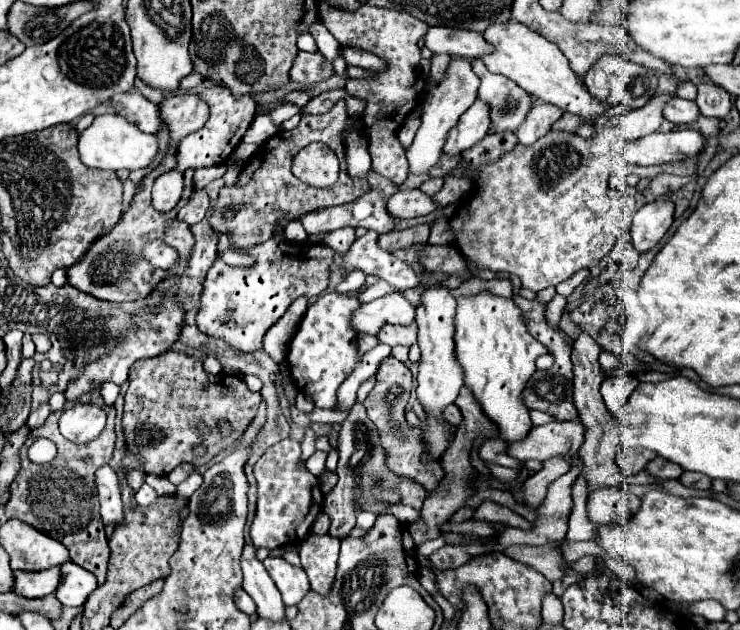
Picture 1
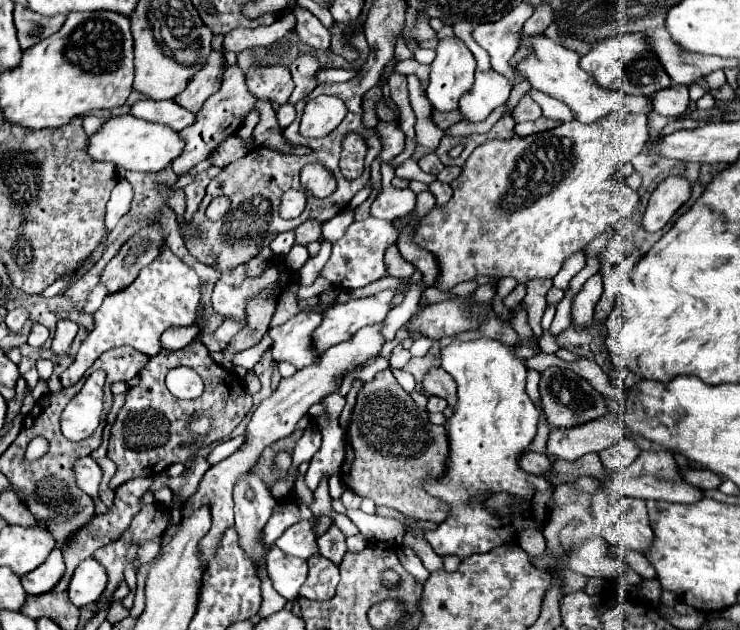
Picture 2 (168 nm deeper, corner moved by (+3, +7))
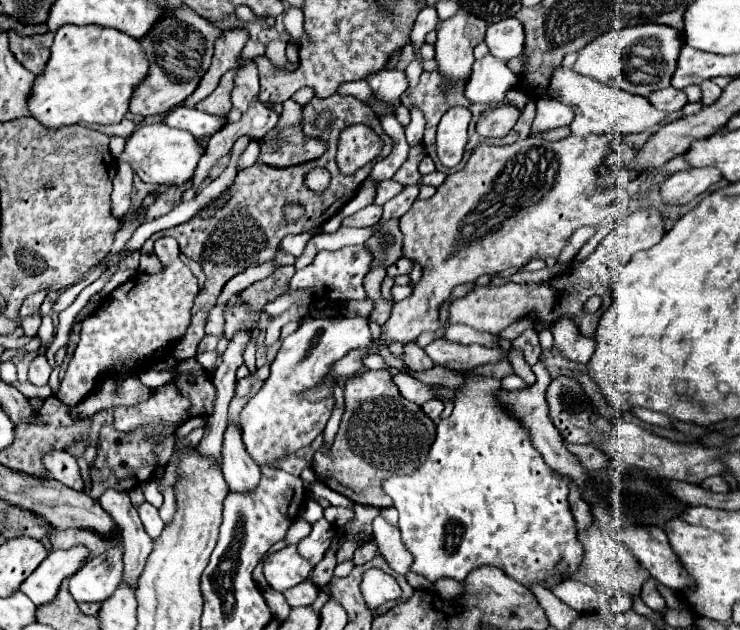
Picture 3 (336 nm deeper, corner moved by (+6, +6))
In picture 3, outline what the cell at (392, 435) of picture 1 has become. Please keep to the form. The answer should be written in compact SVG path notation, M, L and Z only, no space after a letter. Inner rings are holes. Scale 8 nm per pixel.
M364 370L348 378L344 398L346 412L340 430L328 452L316 450L312 470L322 484L356 504L390 508L392 500L382 492L382 482L394 474L414 472L426 460L436 438L436 424L418 404L400 396L388 370Z

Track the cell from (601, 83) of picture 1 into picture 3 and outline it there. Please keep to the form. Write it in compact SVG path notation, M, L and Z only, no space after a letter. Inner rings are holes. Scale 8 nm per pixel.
M640 24L636 28L620 28L598 36L586 48L582 48L572 70L576 70L576 74L590 76L602 84L626 90L630 94L650 96L654 90L670 86L682 46L684 38L680 30L664 28L664 24ZM650 46L654 46L654 52L650 50Z

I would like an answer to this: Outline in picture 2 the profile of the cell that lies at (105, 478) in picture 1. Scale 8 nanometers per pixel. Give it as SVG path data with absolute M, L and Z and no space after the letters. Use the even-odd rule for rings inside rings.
M83 457L75 463L75 477L77 477L77 485L81 491L85 491L91 497L99 497L103 471L93 457Z

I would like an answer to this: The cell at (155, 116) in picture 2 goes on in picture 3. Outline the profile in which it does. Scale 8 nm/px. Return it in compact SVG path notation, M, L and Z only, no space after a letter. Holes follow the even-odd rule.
M178 106L172 112L168 112L166 124L172 126L172 128L188 130L196 138L212 138L212 134L216 134L226 124L226 118L204 114L196 108Z

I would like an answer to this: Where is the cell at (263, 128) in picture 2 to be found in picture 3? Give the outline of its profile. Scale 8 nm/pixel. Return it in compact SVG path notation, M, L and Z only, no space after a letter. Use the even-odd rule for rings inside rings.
M286 100L284 112L278 124L260 140L260 156L256 162L288 168L320 158L328 144L318 138L308 138L302 132L302 106L294 100Z

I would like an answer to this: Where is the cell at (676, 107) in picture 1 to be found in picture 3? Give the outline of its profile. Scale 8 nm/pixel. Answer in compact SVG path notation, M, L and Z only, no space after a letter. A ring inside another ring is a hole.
M672 86L664 88L664 90L656 90L648 96L648 100L652 102L654 108L658 110L664 110L664 112L676 112L676 110L682 110L686 106L686 94L682 90L676 90Z

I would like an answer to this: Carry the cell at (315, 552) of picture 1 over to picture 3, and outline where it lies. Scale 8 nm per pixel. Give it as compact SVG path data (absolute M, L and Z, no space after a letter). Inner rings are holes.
M306 580L306 582L302 582L302 584L298 584L298 586L290 588L290 590L286 590L284 596L286 596L286 602L288 602L290 608L308 606L308 604L312 604L316 600L318 588L310 580Z

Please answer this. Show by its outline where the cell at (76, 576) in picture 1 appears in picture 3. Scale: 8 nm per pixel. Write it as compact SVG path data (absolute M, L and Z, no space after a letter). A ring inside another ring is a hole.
M112 546L104 554L94 556L80 572L76 572L70 578L70 594L74 596L74 600L76 602L104 602L104 600L108 600L122 582L122 568L124 568L122 556L124 556L122 546Z

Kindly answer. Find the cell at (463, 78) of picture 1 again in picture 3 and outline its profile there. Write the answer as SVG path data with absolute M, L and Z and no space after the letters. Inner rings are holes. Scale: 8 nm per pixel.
M458 8L452 18L444 20L436 40L438 72L448 80L468 78L474 64L472 48L484 40L484 32L486 22L464 12L464 8Z

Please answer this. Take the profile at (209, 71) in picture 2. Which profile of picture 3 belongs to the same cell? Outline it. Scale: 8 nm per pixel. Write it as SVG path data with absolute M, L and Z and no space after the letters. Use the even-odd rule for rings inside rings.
M230 28L220 34L220 38L214 44L212 66L200 80L194 94L190 94L186 98L186 106L196 106L200 98L206 98L216 88L216 84L224 72L234 70L238 66L238 58L242 54L242 48L248 42L248 38L250 38L250 34L242 28Z

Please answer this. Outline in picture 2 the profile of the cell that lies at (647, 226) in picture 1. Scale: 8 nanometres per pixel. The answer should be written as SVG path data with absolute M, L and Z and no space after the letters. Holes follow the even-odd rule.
M667 177L651 193L649 205L643 213L641 227L647 233L661 231L665 223L675 215L675 211L689 199L689 195L691 195L691 185L685 177Z

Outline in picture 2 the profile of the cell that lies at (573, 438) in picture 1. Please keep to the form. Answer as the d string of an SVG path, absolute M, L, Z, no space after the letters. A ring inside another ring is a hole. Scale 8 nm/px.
M607 417L593 419L591 423L581 423L579 427L551 427L547 453L557 455L559 459L575 461L585 453L611 447L625 435L625 429Z

